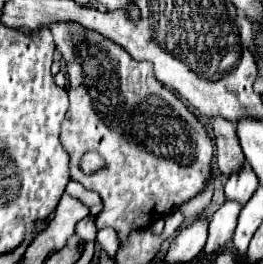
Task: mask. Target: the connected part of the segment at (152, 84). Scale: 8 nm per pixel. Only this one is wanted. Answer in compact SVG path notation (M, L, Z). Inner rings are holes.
M55 23L51 33L67 65L69 111L61 123L61 145L71 155L71 179L81 183L85 189L97 191L103 199L103 213L97 217L97 227L113 227L119 239L125 239L133 229L145 229L157 217L165 217L171 211L177 211L187 199L205 187L207 179L211 177L213 143L201 121L183 105L183 101L155 79L151 63L133 61L131 55L121 51L117 43L77 23ZM91 149L101 153L105 167L93 175L85 175L79 169L79 159Z

